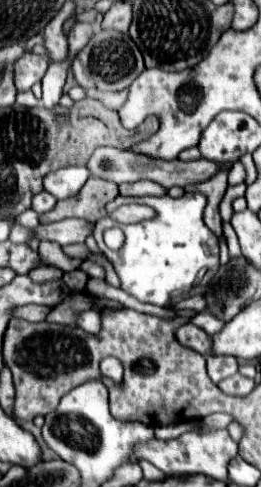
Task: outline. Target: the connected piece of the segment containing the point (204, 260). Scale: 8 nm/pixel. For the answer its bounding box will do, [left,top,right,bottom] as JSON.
[94,191,220,307]

